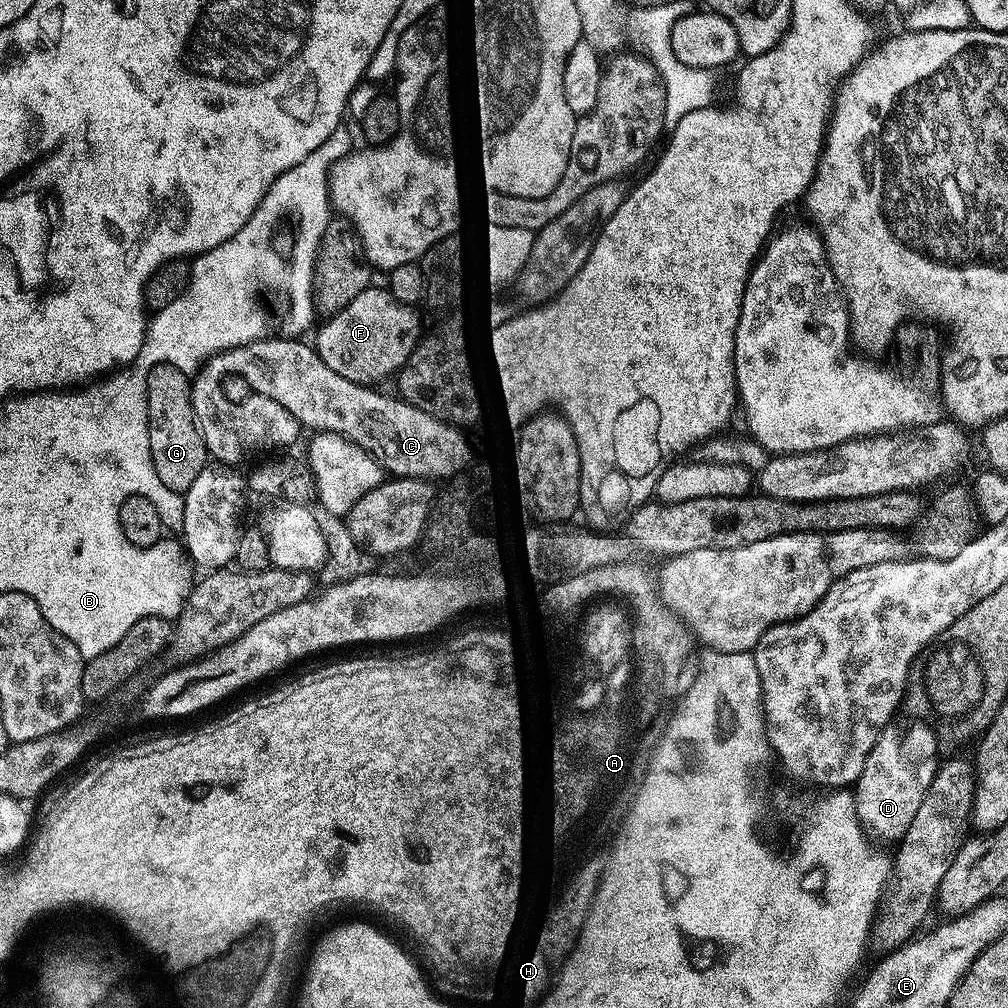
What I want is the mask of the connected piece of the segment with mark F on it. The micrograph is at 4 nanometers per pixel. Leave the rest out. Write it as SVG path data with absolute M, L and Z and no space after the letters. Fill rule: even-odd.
M369 286L338 314L320 328L314 347L325 364L358 385L368 386L382 377L388 378L398 358L406 351L409 335L422 325L422 318L408 304L399 304L388 292Z

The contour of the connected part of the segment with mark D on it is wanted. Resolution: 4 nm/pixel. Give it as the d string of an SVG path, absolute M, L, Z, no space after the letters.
M916 724L905 736L899 736L895 727L889 726L866 758L866 766L854 785L854 795L856 813L869 837L877 841L899 842L910 830L910 824L918 814L918 806L922 806L922 798L926 798L930 790L930 782L934 782L938 767L936 755L940 752L940 744L936 741L937 733L929 728Z

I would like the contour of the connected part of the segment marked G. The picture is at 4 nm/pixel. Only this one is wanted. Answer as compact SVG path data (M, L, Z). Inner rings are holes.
M156 364L145 384L145 419L148 421L151 461L158 480L169 493L187 492L194 478L206 466L208 453L196 421L193 387L189 375L169 364Z

